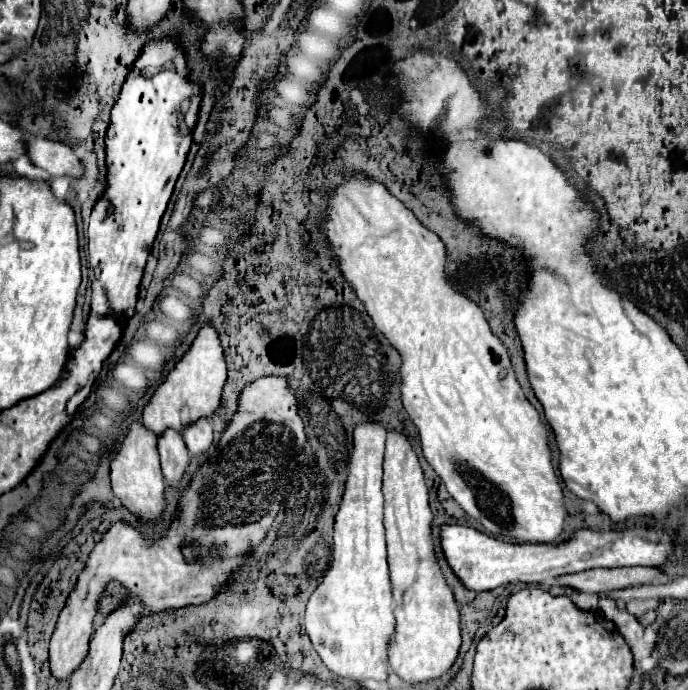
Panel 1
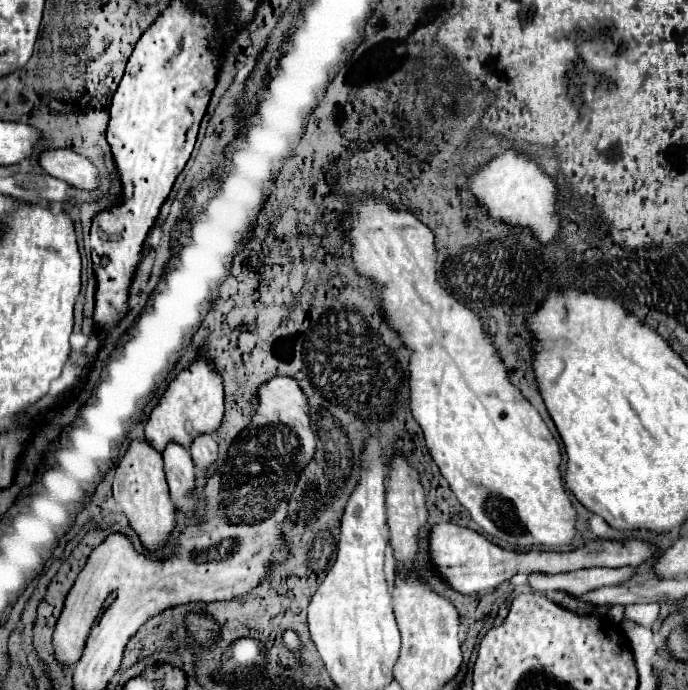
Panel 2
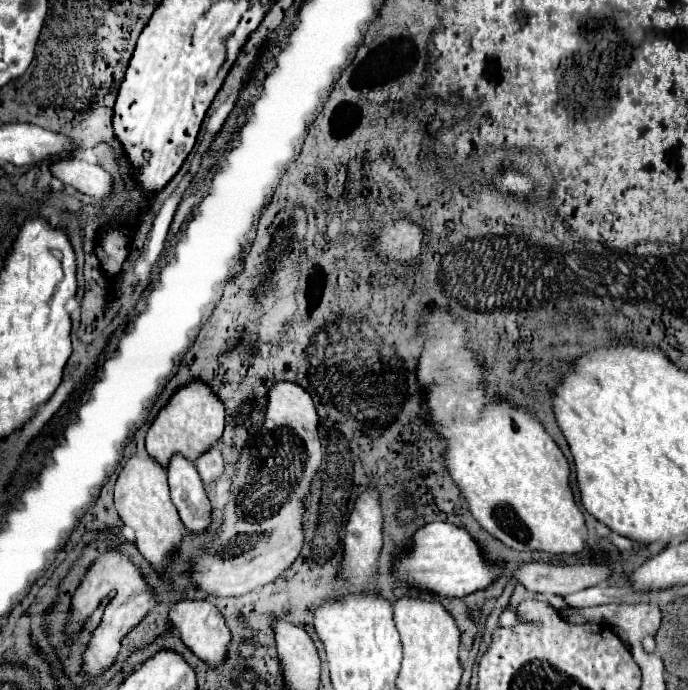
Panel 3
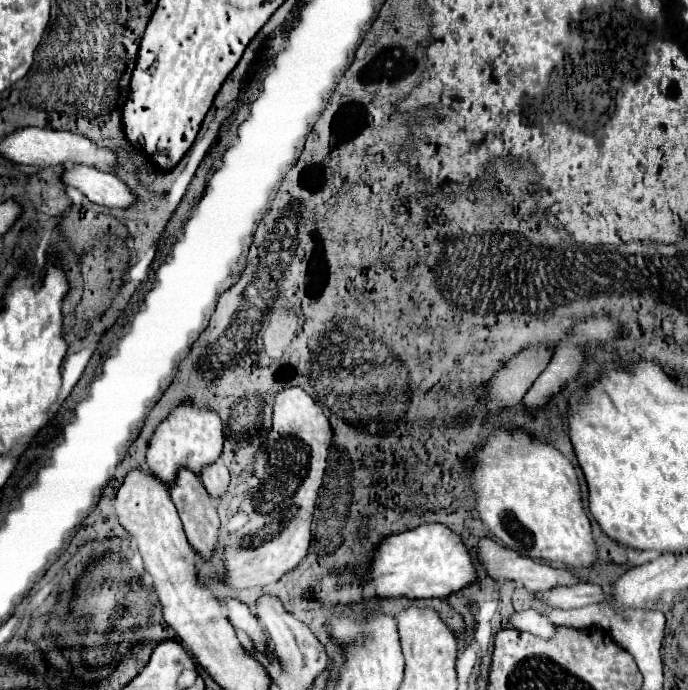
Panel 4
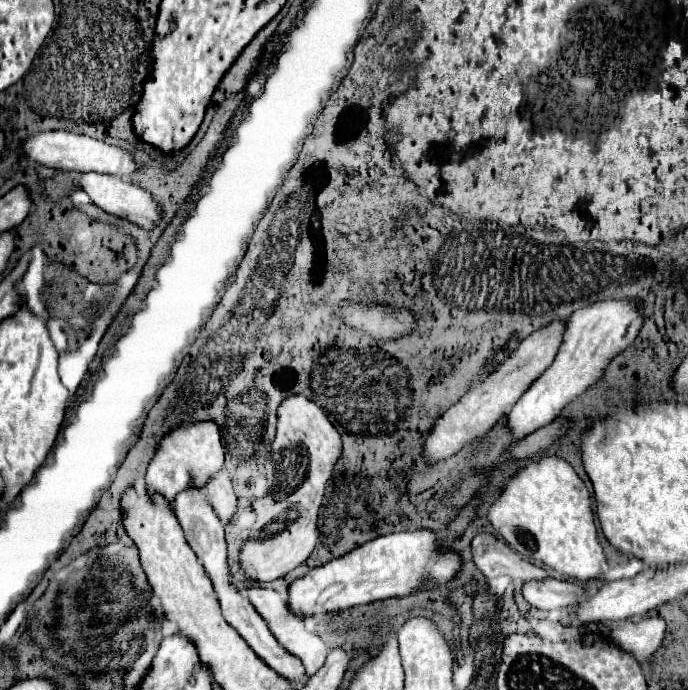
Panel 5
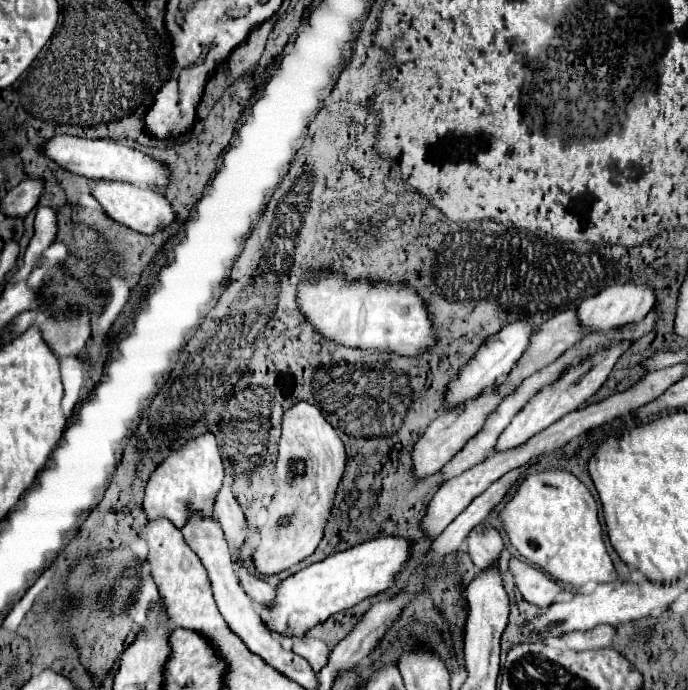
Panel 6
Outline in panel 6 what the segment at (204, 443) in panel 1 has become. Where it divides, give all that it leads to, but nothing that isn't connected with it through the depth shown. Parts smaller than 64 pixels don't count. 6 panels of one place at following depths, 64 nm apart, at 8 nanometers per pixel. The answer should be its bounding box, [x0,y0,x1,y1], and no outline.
[214,484,248,556]

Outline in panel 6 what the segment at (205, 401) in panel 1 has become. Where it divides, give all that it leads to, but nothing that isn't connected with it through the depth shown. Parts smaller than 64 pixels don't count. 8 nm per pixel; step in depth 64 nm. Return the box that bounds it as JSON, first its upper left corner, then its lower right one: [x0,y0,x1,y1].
[144,432,224,530]

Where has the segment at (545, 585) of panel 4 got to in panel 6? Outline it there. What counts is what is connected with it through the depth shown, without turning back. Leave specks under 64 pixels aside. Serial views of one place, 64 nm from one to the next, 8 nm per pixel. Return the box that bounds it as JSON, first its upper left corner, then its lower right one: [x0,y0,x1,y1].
[466,524,504,570]

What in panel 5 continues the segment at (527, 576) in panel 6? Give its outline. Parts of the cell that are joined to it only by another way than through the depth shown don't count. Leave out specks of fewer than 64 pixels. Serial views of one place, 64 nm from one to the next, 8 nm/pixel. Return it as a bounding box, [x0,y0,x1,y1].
[522,578,586,610]

